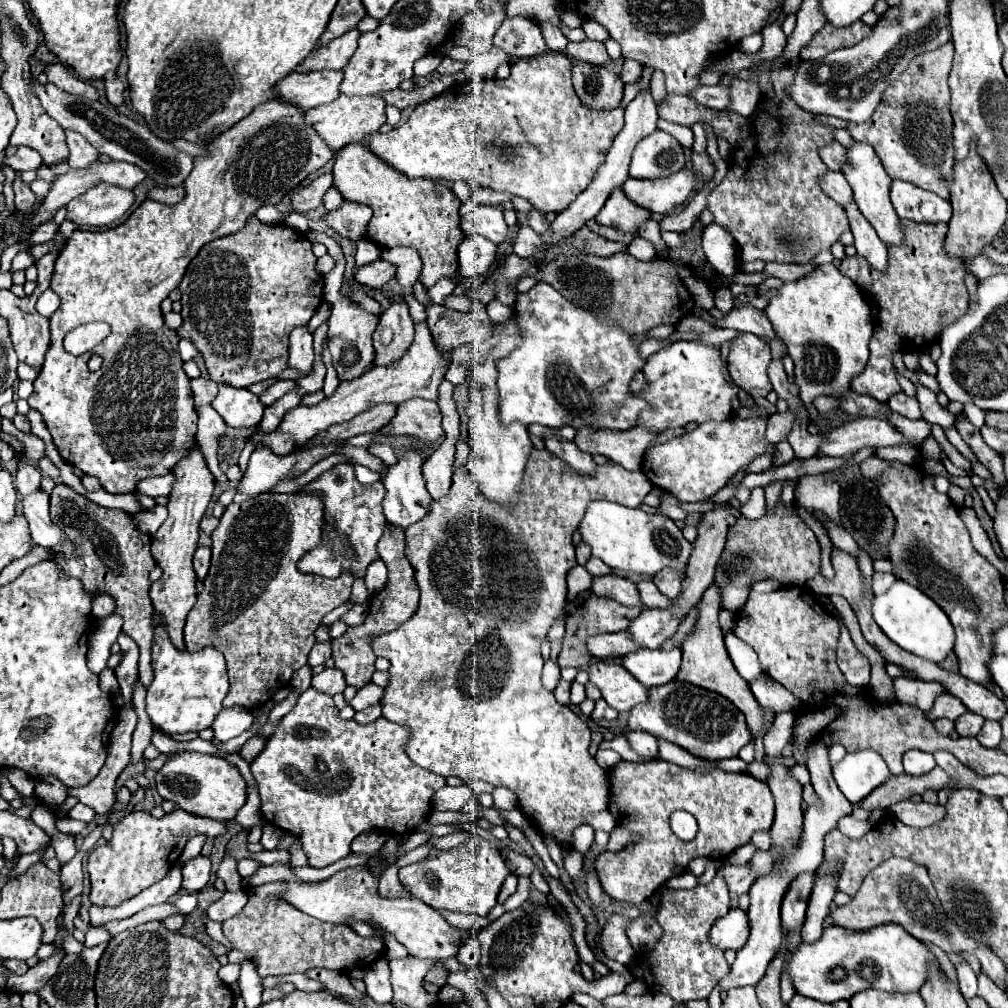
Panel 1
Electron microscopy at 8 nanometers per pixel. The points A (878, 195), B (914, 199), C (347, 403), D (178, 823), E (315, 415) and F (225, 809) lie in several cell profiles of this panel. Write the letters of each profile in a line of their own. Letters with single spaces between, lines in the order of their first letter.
A
B
C E
D
F

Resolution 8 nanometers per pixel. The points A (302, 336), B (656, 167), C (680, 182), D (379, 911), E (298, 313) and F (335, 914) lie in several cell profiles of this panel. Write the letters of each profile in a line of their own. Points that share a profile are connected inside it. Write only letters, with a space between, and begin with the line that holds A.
A
B
C
D F
E

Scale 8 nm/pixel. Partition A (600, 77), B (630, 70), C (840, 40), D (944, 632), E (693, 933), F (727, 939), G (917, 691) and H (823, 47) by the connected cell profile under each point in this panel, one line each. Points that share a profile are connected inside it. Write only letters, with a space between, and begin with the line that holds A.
A
B
C H
D
E
F
G

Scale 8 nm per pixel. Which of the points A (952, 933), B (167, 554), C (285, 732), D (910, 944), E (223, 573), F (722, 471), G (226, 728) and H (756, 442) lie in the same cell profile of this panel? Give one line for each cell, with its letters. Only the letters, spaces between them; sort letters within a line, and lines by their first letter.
A
B
C
D
E
F H
G

